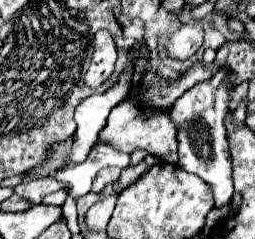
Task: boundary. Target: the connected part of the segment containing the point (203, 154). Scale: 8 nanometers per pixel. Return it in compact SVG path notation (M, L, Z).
M220 67L208 81L196 83L184 95L180 95L170 107L170 119L178 129L178 167L202 177L212 185L216 207L226 205L232 199L232 165L226 139L226 115L230 111L234 85L230 83L230 71Z

